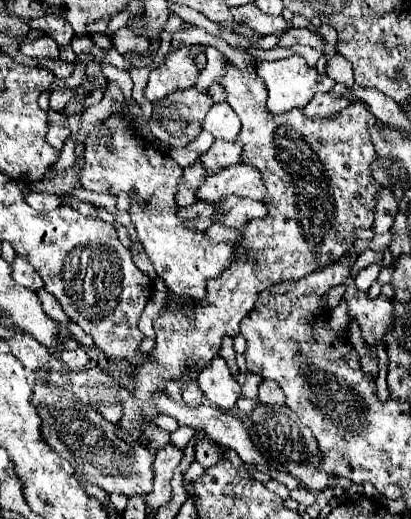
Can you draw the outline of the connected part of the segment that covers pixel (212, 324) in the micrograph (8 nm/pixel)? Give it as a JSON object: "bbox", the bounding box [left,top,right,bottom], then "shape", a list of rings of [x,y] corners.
{"bbox":[120,62,380,446],"shape":[[[226,62],[226,76],[218,80],[228,92],[226,102],[234,108],[242,122],[242,130],[238,134],[238,140],[244,144],[242,162],[254,164],[262,176],[264,184],[268,188],[268,216],[258,218],[246,224],[244,236],[240,244],[258,260],[258,266],[252,268],[252,264],[234,260],[228,270],[224,270],[218,278],[208,282],[208,294],[202,302],[188,300],[188,296],[182,296],[180,302],[188,308],[192,306],[194,320],[186,320],[182,312],[178,314],[160,314],[160,318],[154,322],[156,330],[156,346],[148,362],[138,366],[136,370],[136,394],[124,404],[124,416],[120,420],[120,438],[126,442],[144,442],[148,446],[148,440],[142,436],[142,422],[152,422],[152,418],[158,414],[150,392],[152,390],[164,390],[164,384],[168,380],[178,380],[182,372],[188,368],[188,360],[196,362],[198,368],[204,368],[214,356],[220,352],[220,342],[224,336],[236,336],[240,332],[240,320],[252,310],[256,298],[260,292],[268,290],[270,286],[282,282],[282,280],[300,280],[316,270],[322,270],[334,262],[338,262],[344,254],[348,254],[354,246],[356,230],[358,228],[372,228],[374,222],[374,210],[376,210],[376,196],[380,194],[378,182],[372,178],[372,162],[376,162],[376,150],[370,142],[370,128],[380,126],[380,122],[372,116],[366,104],[353,102],[344,108],[336,118],[324,120],[324,122],[312,122],[308,120],[302,110],[290,110],[278,116],[272,116],[266,108],[264,98],[264,82],[256,76],[256,72],[242,74],[238,72],[230,62]]]}

